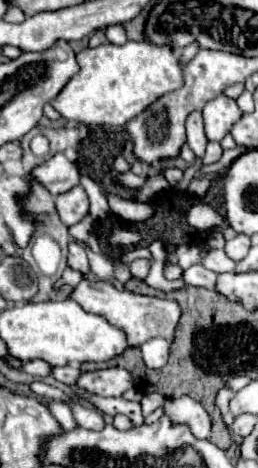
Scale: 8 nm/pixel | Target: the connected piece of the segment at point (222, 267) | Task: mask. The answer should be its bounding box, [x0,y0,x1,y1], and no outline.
[204,249,236,273]

